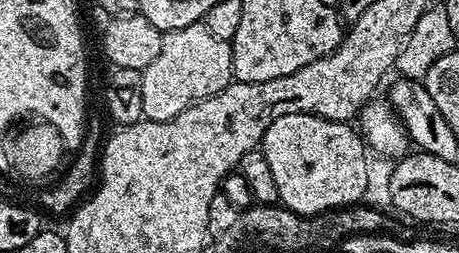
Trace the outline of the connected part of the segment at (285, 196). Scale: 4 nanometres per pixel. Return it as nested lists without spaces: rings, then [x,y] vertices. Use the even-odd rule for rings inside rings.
[[[291,113],[290,115],[284,115],[278,119],[273,119],[271,125],[267,129],[267,133],[261,139],[259,144],[259,150],[267,157],[267,165],[271,165],[271,174],[275,176],[275,189],[279,189],[279,203],[280,206],[286,207],[289,211],[294,211],[300,215],[307,215],[310,217],[324,216],[324,211],[328,213],[336,212],[342,207],[352,207],[360,204],[361,199],[365,195],[365,190],[369,187],[369,159],[367,154],[367,144],[364,139],[361,138],[358,128],[350,125],[349,123],[340,123],[339,121],[331,121],[330,119],[324,119],[318,115],[308,115],[307,113]]]

